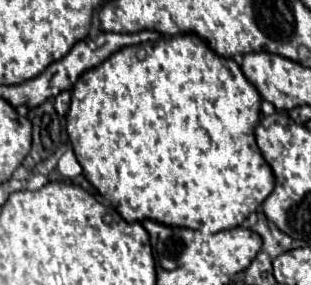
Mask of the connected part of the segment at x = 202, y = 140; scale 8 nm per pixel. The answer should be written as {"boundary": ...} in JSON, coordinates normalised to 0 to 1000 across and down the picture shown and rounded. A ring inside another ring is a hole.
{"boundary":[[[592,112],[592,119],[514,133],[502,147],[469,147],[469,154],[457,154],[457,168],[469,175],[463,204],[444,204],[444,168],[450,161],[405,161],[405,168],[367,182],[322,232],[277,246],[232,302],[232,365],[212,400],[212,456],[219,456],[225,505],[244,533],[244,554],[257,568],[257,582],[270,589],[270,618],[392,751],[392,765],[405,779],[457,779],[457,772],[482,765],[482,772],[502,772],[534,793],[598,793],[617,807],[643,807],[656,786],[669,786],[669,821],[772,793],[810,744],[823,744],[823,730],[855,702],[855,688],[881,660],[875,589],[836,540],[823,484],[817,484],[817,456],[836,428],[842,337],[791,281],[772,232],[746,204],[701,196],[637,119]]]}

